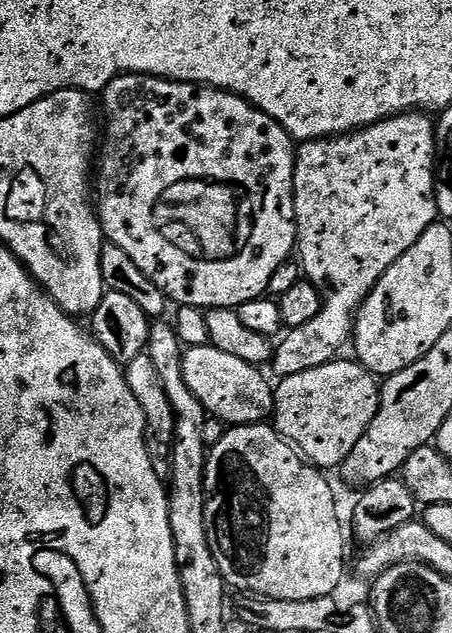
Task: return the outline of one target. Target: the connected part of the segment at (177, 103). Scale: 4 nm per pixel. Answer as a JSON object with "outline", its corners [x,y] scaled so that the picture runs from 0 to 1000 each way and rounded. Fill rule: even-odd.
{"outline":[[[268,117],[265,122],[252,123],[235,134],[232,142],[221,150],[221,160],[226,160],[228,171],[235,172],[235,212],[230,205],[230,223],[221,231],[221,256],[226,250],[226,264],[219,269],[215,264],[212,269],[212,336],[219,351],[226,354],[228,371],[248,385],[274,392],[274,398],[283,398],[283,404],[292,404],[292,412],[301,415],[301,423],[310,423],[310,430],[319,430],[319,436],[327,436],[327,442],[336,442],[336,449],[345,449],[345,455],[354,455],[367,463],[369,472],[394,483],[436,483],[449,493],[469,488],[515,490],[549,480],[558,474],[582,469],[595,460],[597,444],[611,430],[611,423],[619,423],[619,417],[644,412],[659,379],[659,355],[650,346],[650,245],[655,242],[655,226],[642,216],[642,210],[619,196],[611,196],[611,190],[602,190],[602,183],[593,183],[582,174],[560,167],[549,156],[533,155],[529,148],[515,148],[476,136],[440,136],[436,130],[383,130],[369,123],[338,123],[332,117]],[[407,275],[412,278],[460,275],[460,278],[482,278],[482,281],[540,284],[544,294],[553,294],[553,300],[571,306],[571,310],[558,313],[562,329],[571,332],[571,335],[562,335],[566,338],[562,341],[566,344],[566,360],[562,360],[562,370],[558,370],[549,395],[522,414],[513,414],[513,417],[434,417],[416,404],[407,404],[403,398],[381,392],[372,382],[363,382],[358,373],[341,363],[336,348],[332,348],[332,332],[336,332],[341,313],[372,291],[381,291],[385,284],[403,281]]]}

